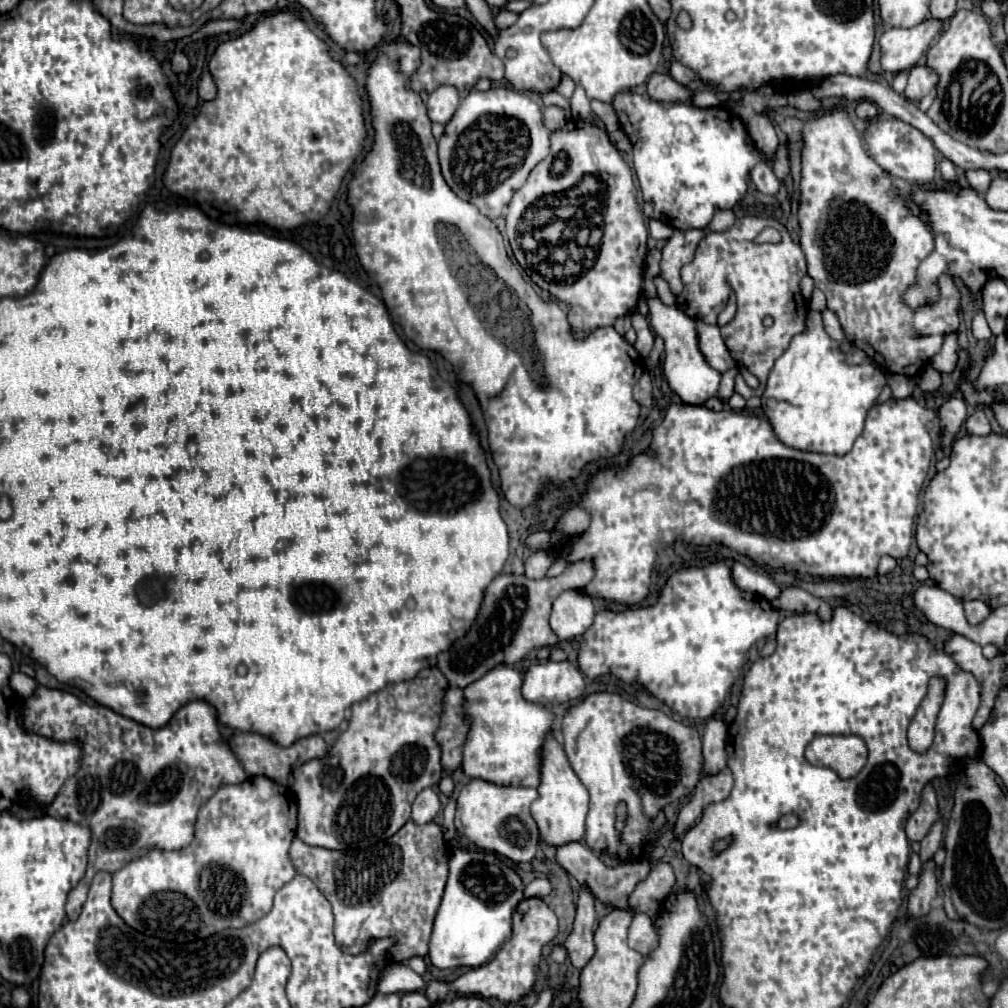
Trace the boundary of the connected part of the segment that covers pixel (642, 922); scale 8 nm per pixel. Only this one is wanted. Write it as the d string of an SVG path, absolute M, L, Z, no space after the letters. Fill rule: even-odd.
M633 914L633 922L629 926L629 946L643 956L647 956L657 946L653 920L647 914Z

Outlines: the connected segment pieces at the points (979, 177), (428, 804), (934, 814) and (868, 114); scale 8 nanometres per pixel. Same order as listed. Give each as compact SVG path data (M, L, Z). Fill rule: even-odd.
M967 170L965 176L967 176L969 184L973 188L977 188L977 192L981 192L981 194L987 192L989 180L991 180L991 172L987 172L987 170Z
M425 788L419 792L417 800L413 802L411 818L415 824L427 824L437 816L439 810L441 810L441 802L439 802L437 792L433 788Z
M929 784L923 792L923 800L919 804L919 808L909 816L907 820L907 838L909 842L921 842L929 830L933 828L933 824L939 820L939 808L937 808L937 798L935 798L935 790Z
M863 100L863 102L859 102L859 104L857 104L855 114L857 114L859 118L867 120L867 118L875 118L875 116L879 114L879 110L877 110L877 106L875 106L875 104L869 104L869 100Z

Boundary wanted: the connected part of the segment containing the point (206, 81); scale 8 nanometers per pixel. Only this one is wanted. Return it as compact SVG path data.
M205 72L205 74L201 76L199 96L201 96L201 100L213 100L213 98L217 96L217 86L215 86L215 80L213 80L211 72Z

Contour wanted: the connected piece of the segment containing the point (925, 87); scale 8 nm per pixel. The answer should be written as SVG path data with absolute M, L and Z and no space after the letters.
M925 64L913 66L909 72L909 82L907 82L907 100L921 100L937 84L939 84L939 74L933 68Z

